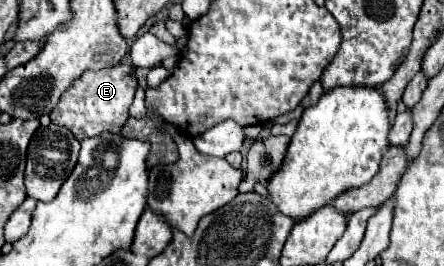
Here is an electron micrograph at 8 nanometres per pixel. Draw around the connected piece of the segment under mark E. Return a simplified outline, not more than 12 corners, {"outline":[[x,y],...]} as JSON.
{"outline":[[131,65],[85,72],[51,110],[77,140],[117,134],[139,82]]}

